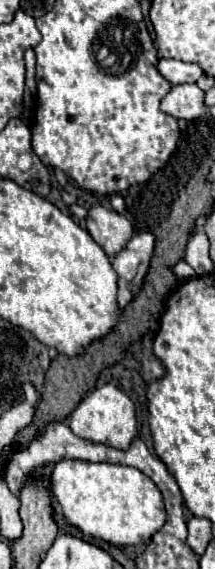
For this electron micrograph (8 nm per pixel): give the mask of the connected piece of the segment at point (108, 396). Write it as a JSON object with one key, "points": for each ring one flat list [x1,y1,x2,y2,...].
{"points":[[108,383,104,387,96,387,74,409,74,413,70,417,70,429,74,435,78,435,82,439,106,443,106,445,116,447,116,449,128,449,132,439,136,437,136,431,138,431,134,401,112,383]]}

